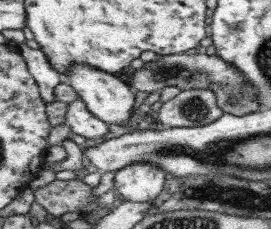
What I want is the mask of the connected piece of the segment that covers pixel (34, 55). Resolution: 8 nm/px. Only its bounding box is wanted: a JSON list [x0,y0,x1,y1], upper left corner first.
[16,43,67,106]

